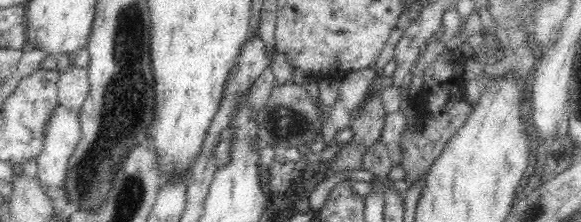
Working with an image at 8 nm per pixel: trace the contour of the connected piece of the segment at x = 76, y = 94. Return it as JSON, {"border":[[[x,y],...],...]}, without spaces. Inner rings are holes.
{"border":[[[71,65],[66,71],[59,72],[57,99],[69,110],[78,112],[89,92],[87,68]]]}

